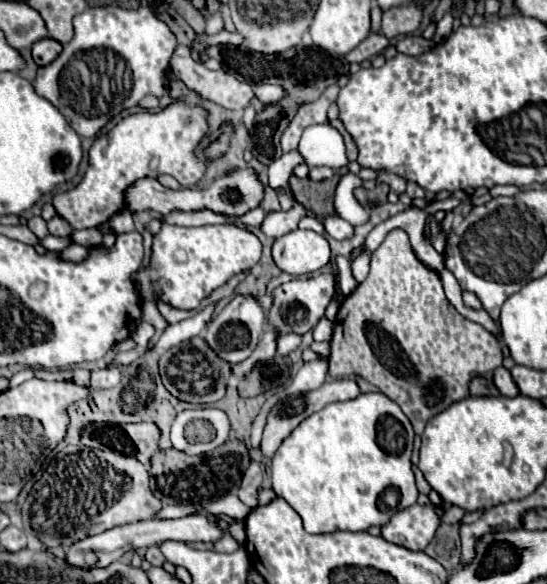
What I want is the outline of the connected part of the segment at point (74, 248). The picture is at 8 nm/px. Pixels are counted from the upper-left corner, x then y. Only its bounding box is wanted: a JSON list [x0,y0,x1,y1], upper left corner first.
[59,244,87,262]

